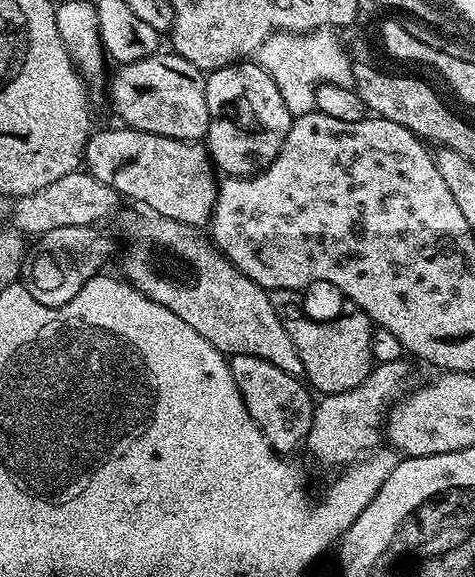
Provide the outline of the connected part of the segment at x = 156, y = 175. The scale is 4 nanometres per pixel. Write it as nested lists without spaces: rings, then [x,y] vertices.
[[[115,125],[105,131],[93,130],[84,146],[84,163],[89,175],[102,185],[110,185],[125,200],[133,199],[144,207],[149,207],[152,215],[161,215],[170,221],[182,221],[191,227],[207,228],[212,222],[212,210],[216,204],[217,172],[203,142],[162,137],[154,133],[136,131],[132,127]]]

